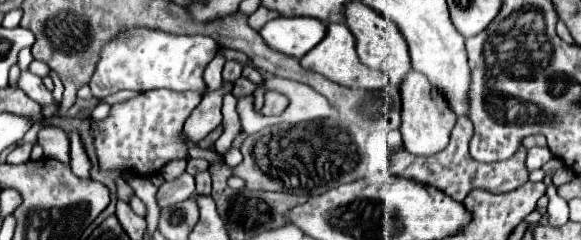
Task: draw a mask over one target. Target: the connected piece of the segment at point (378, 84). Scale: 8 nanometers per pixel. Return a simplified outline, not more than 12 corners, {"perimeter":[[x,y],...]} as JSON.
{"perimeter":[[328,24],[300,60],[306,70],[356,90],[384,90],[380,70],[358,60],[352,32]]}

